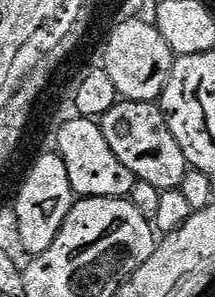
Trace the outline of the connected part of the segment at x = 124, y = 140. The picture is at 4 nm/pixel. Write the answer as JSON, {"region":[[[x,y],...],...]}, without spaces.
{"region":[[[120,100],[98,121],[102,136],[106,136],[106,144],[110,144],[114,156],[118,156],[118,160],[122,160],[122,164],[126,164],[126,168],[130,168],[139,181],[154,184],[154,188],[161,191],[179,190],[190,167],[156,102]]]}

